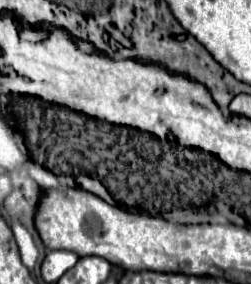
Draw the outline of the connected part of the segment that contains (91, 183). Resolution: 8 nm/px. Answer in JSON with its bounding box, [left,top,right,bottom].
[77,176,115,204]

